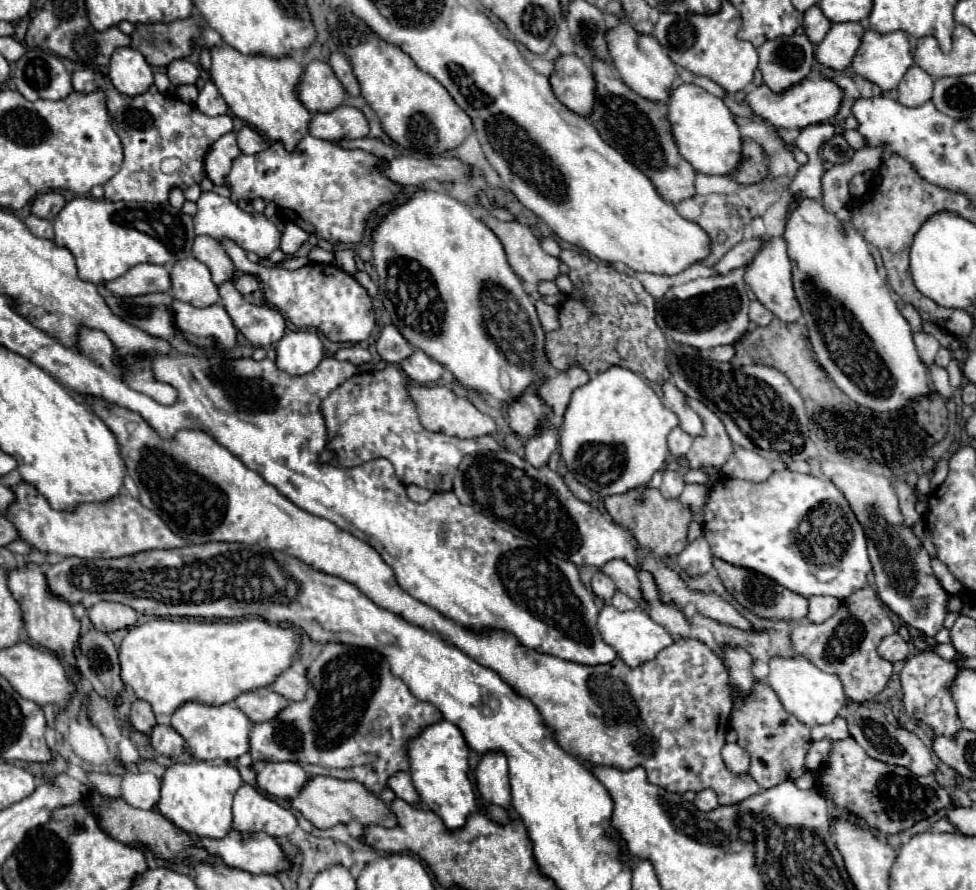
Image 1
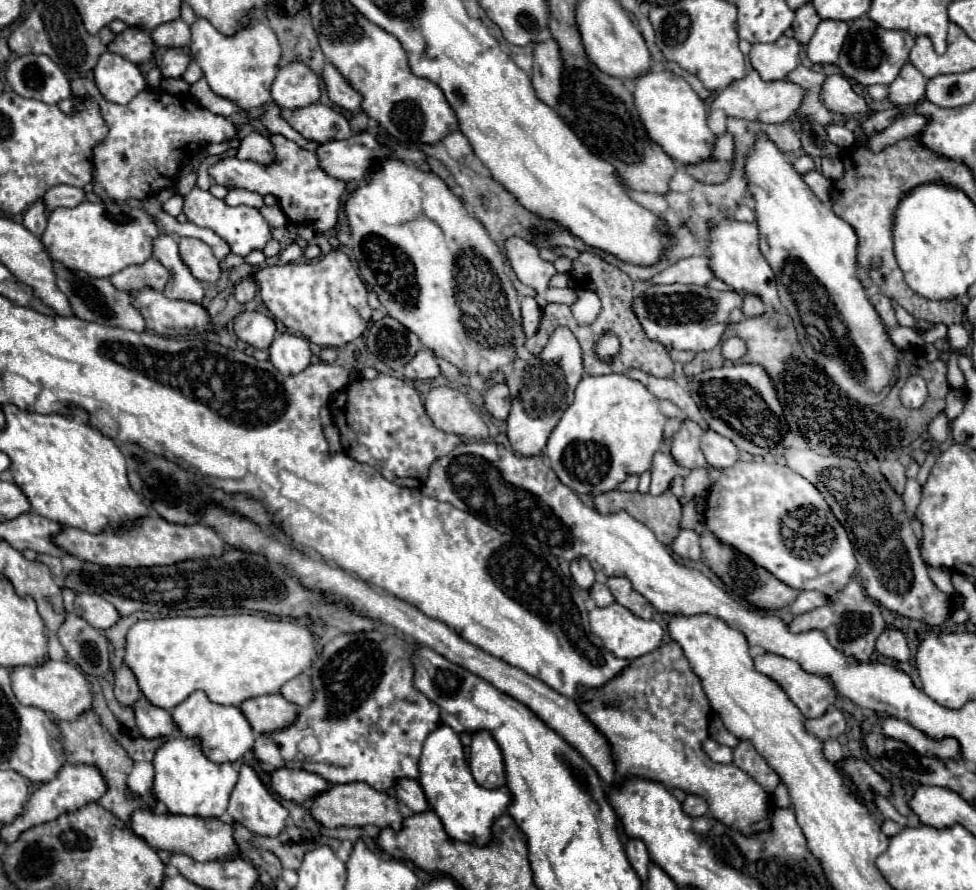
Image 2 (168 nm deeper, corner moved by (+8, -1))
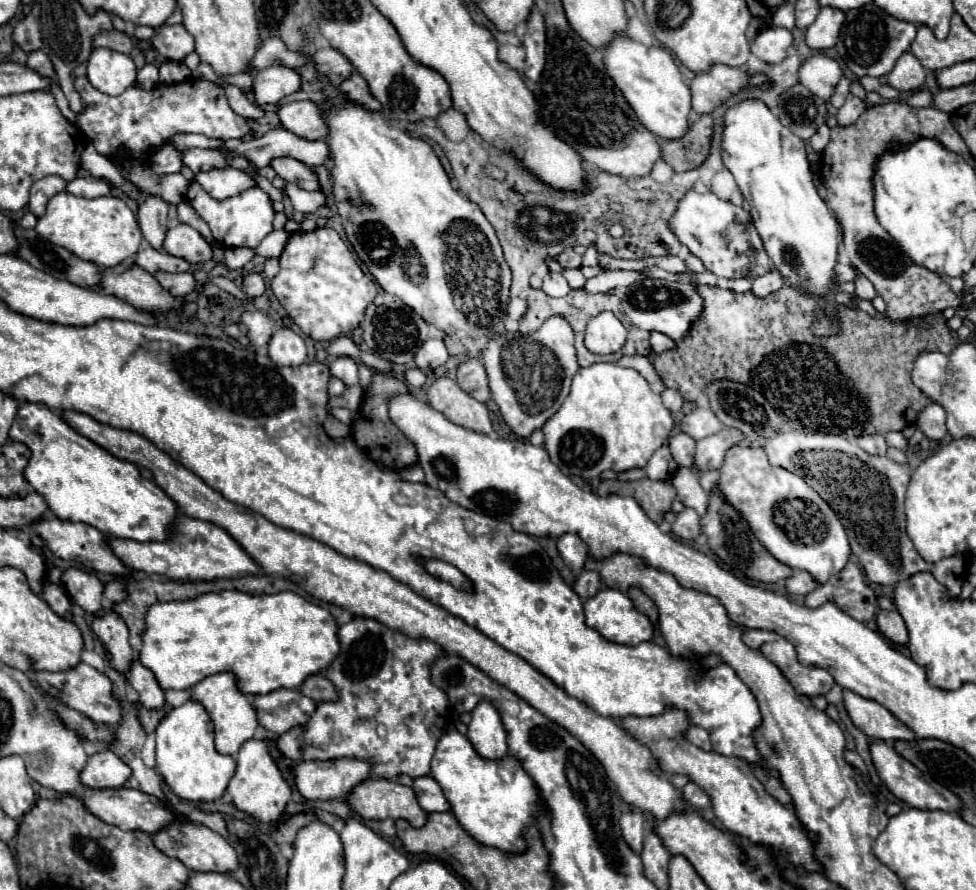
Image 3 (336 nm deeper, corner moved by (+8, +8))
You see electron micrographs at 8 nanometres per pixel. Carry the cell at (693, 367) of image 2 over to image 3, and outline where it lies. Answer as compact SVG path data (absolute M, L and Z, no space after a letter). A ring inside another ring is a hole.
M698 284L696 292L702 296L702 314L692 322L690 332L676 342L672 350L666 350L654 358L654 368L668 388L676 388L684 400L694 402L714 380L732 380L746 386L754 384L772 408L786 416L794 428L808 432L840 434L854 440L860 434L886 434L888 430L902 430L916 422L920 410L926 406L926 396L912 384L910 372L914 360L926 350L950 352L956 346L956 338L940 314L924 316L924 326L910 322L892 322L888 318L874 318L862 310L828 302L822 296L804 294L798 286L782 286L770 296L758 298L752 292L736 294L718 286ZM824 310L838 320L840 332L836 336L820 338L812 332L814 314Z

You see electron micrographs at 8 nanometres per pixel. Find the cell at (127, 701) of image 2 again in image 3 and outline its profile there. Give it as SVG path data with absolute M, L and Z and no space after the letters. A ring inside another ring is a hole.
M108 610L102 616L94 616L92 630L102 640L104 648L108 652L110 666L114 670L126 674L130 668L130 662L136 658L136 654L132 652L132 648L128 644L128 628L126 628L124 620L114 610Z

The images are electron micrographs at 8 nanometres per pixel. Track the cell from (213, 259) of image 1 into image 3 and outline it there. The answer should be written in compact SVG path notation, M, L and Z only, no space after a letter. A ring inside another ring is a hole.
M178 224L174 228L168 228L164 238L164 250L172 256L190 260L194 264L204 264L212 260L210 244L188 224Z

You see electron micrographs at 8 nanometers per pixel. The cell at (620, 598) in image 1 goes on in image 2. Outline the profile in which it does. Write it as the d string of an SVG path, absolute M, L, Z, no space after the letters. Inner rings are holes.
M594 583L590 589L590 597L596 601L598 607L608 607L614 603L614 595L610 593L610 589L604 583Z

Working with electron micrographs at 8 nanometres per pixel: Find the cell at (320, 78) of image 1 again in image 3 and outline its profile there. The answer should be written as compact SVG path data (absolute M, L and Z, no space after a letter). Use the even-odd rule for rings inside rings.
M270 66L254 74L252 92L260 106L278 104L284 96L300 90L300 76L286 66Z

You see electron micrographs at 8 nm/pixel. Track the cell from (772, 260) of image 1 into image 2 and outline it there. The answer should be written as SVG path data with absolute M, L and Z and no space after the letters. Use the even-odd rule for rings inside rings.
M720 221L710 235L710 267L716 277L730 285L740 295L756 295L766 307L780 309L774 271L760 251L760 235L756 223Z

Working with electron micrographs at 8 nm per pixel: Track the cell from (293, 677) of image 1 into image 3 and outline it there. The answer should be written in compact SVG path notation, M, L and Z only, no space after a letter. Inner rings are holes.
M310 676L306 682L300 686L300 692L304 696L310 696L314 702L330 702L338 698L336 688L326 676Z

